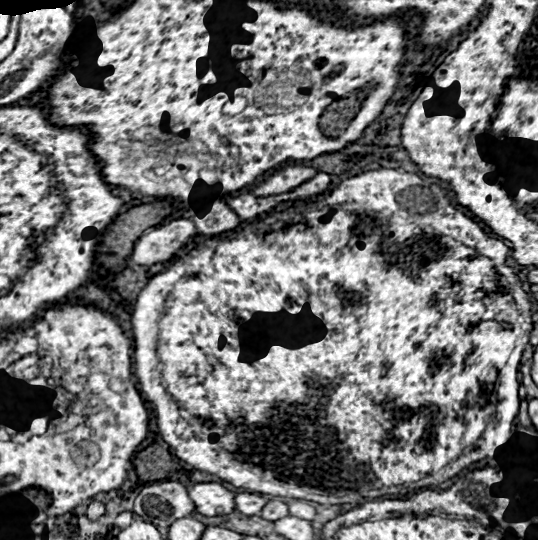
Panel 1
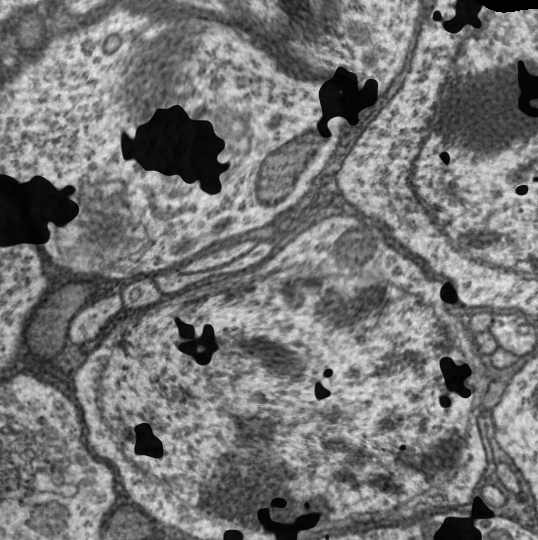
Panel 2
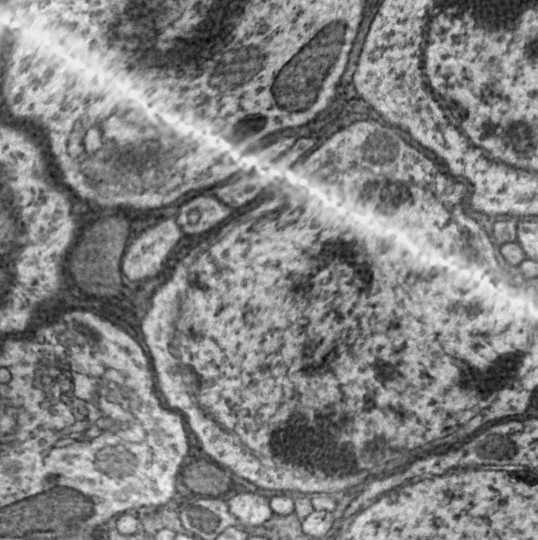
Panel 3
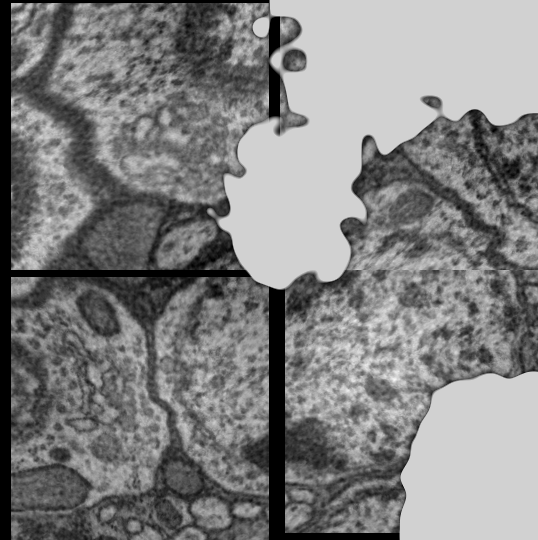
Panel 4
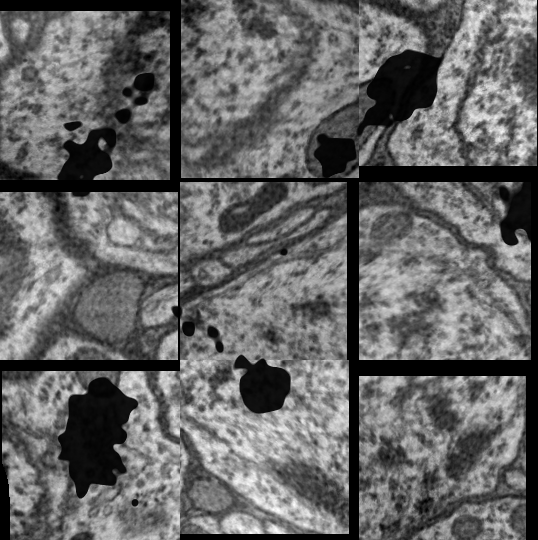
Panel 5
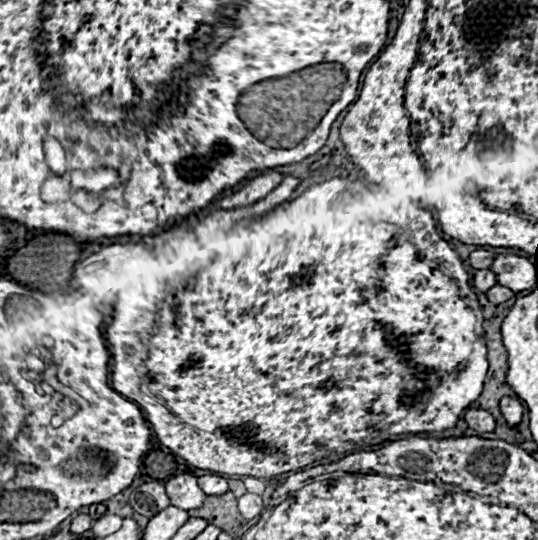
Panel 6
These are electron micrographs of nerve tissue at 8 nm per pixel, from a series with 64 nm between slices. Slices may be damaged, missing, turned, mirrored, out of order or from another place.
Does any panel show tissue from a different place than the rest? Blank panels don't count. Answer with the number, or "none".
none

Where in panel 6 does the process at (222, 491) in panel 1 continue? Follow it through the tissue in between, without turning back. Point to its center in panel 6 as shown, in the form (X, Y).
(183, 490)

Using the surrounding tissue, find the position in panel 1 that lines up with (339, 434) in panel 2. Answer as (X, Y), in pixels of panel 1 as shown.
(386, 391)

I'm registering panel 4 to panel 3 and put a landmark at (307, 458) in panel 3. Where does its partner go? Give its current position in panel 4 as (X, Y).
(292, 454)

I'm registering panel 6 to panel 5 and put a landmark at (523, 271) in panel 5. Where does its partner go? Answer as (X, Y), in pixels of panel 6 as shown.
(469, 234)

